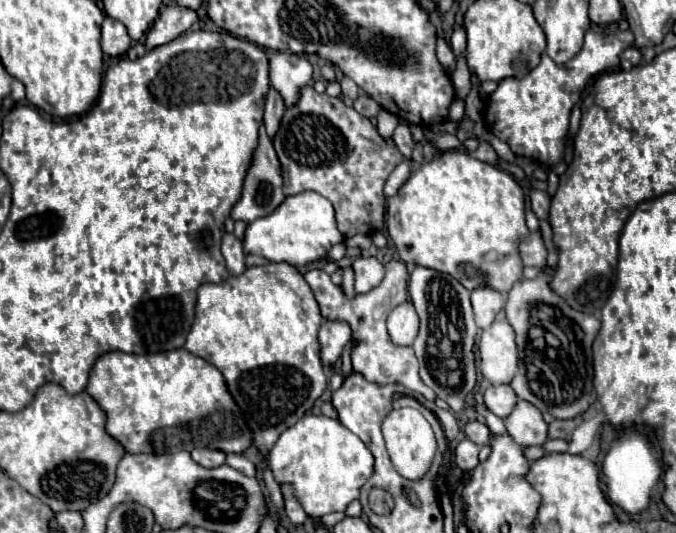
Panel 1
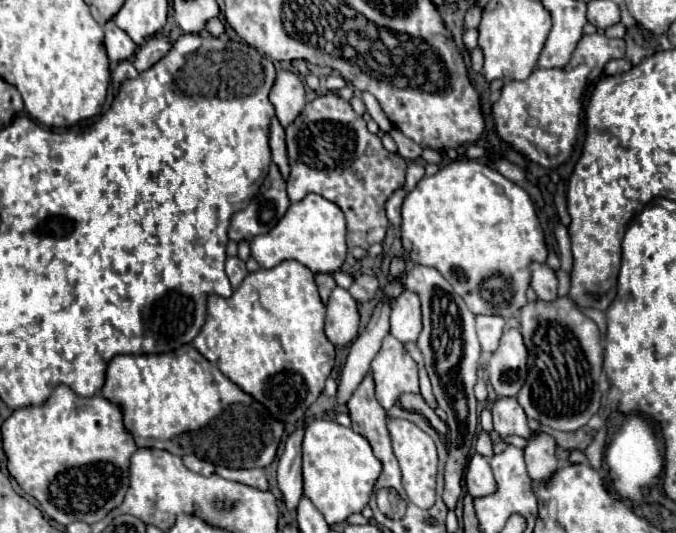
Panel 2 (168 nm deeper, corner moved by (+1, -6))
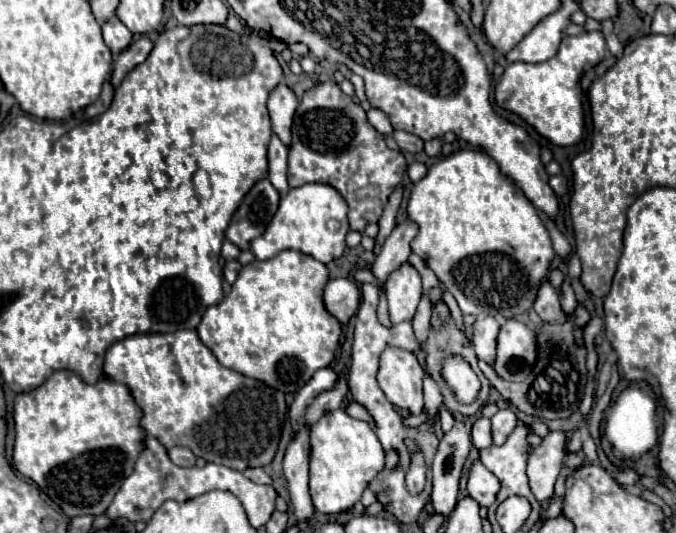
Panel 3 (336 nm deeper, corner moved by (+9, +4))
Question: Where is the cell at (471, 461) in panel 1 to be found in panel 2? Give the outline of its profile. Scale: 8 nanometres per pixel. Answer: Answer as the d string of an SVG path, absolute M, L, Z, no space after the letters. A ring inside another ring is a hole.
M478 453L470 455L464 479L466 479L466 489L472 497L484 497L496 491L496 483L492 477L488 457L482 457Z

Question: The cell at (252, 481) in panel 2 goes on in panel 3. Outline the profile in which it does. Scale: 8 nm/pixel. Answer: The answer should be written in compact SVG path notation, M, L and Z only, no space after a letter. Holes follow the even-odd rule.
M256 467L256 469L246 469L246 471L244 471L244 475L246 475L248 479L252 479L254 483L266 483L266 485L270 485L270 483L272 483L270 475L268 475L264 469L260 469L260 467Z

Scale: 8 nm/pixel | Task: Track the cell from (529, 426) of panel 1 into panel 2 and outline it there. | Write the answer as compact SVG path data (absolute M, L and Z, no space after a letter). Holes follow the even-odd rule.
M542 431L532 433L524 447L528 475L538 481L548 481L550 475L558 469L554 453L556 453L556 441L548 433Z

